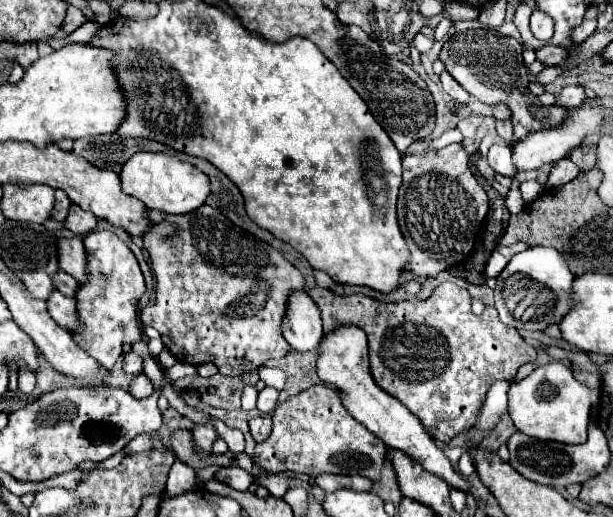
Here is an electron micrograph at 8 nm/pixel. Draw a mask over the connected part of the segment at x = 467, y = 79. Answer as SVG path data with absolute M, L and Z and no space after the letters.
M470 29L464 33L454 33L448 41L444 41L440 57L446 71L478 101L488 105L504 103L512 111L514 125L514 141L522 139L534 131L554 127L564 121L566 113L560 107L546 107L540 103L538 95L532 95L528 89L528 71L522 59L522 45L506 37L494 29Z

